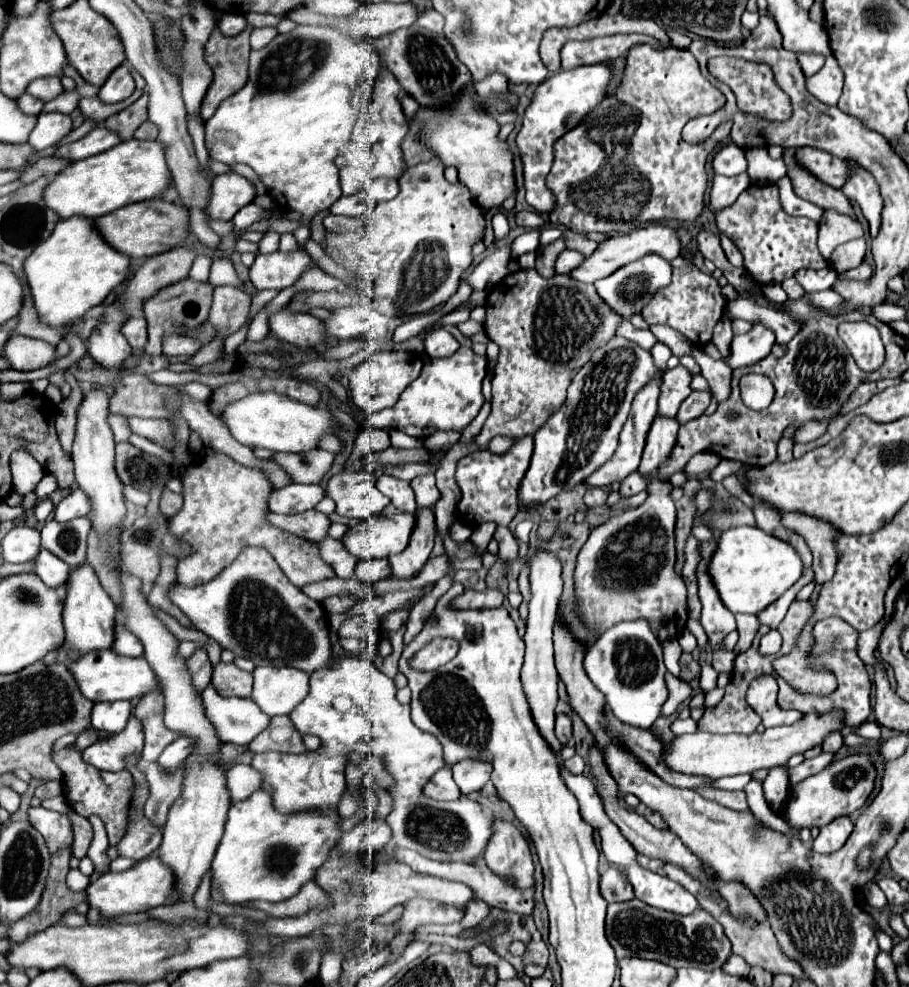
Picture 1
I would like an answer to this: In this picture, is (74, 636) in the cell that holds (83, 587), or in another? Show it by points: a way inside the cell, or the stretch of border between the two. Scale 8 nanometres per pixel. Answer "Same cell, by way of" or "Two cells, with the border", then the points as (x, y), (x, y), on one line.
Same cell, by way of (82, 608), (76, 628)

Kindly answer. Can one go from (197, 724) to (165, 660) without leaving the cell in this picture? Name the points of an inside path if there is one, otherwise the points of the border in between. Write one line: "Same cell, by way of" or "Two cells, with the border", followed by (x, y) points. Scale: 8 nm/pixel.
Same cell, by way of (175, 692)

